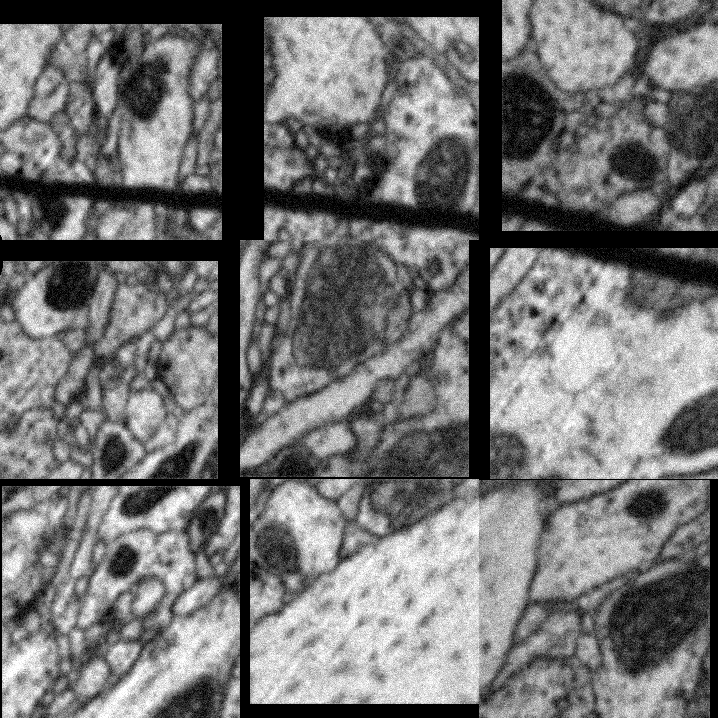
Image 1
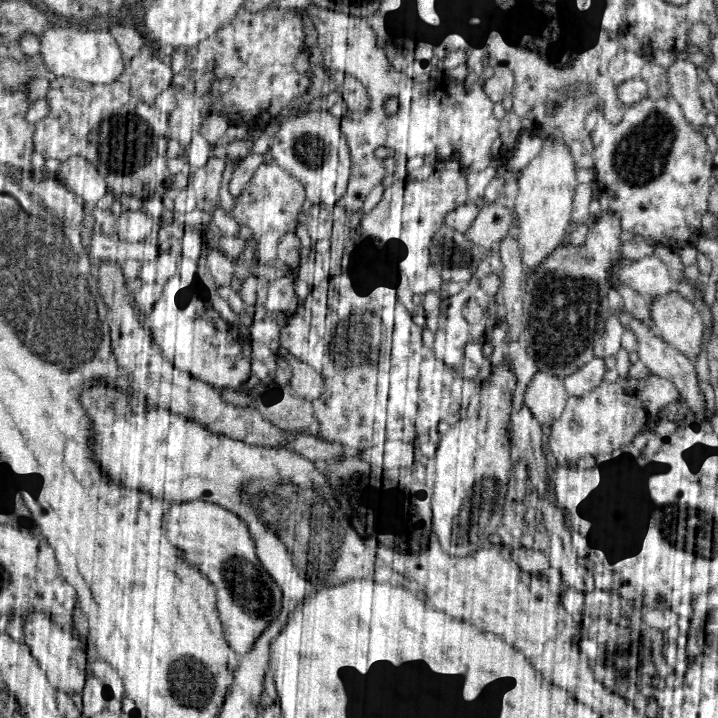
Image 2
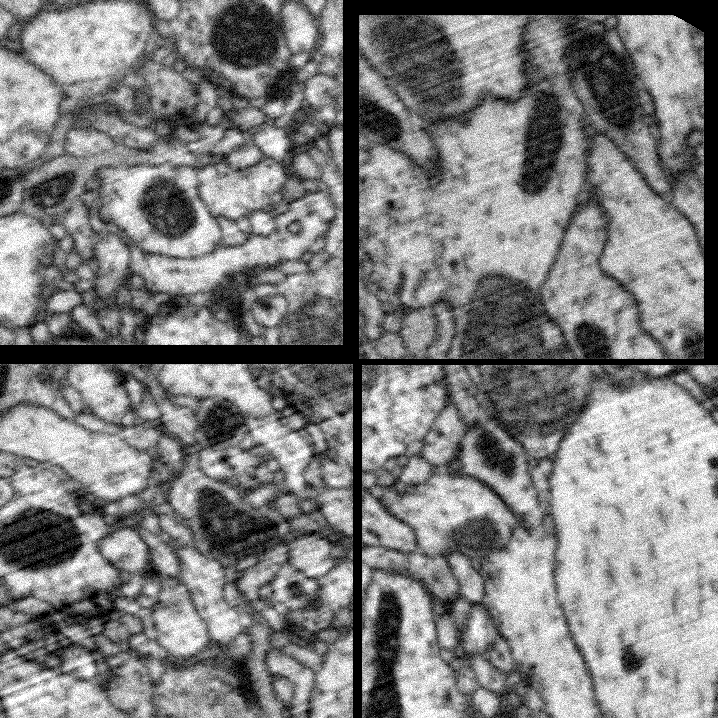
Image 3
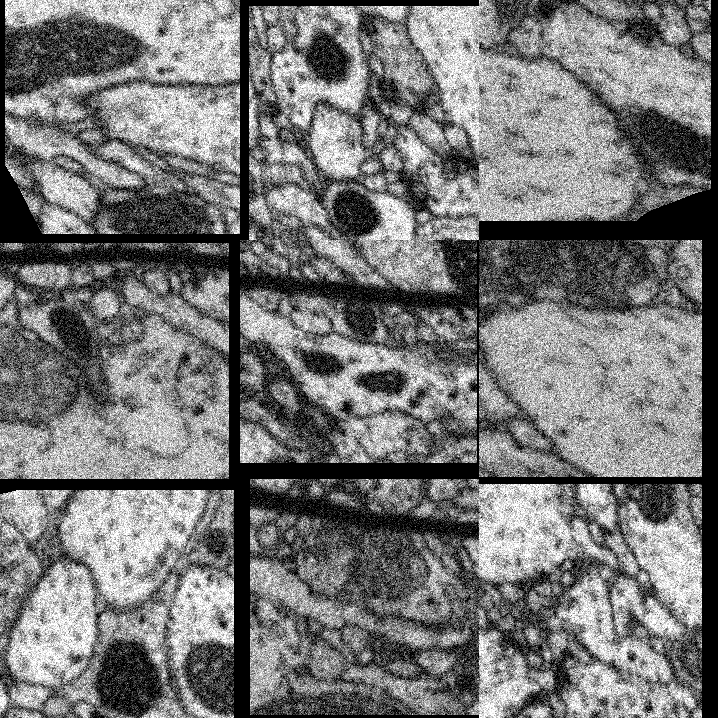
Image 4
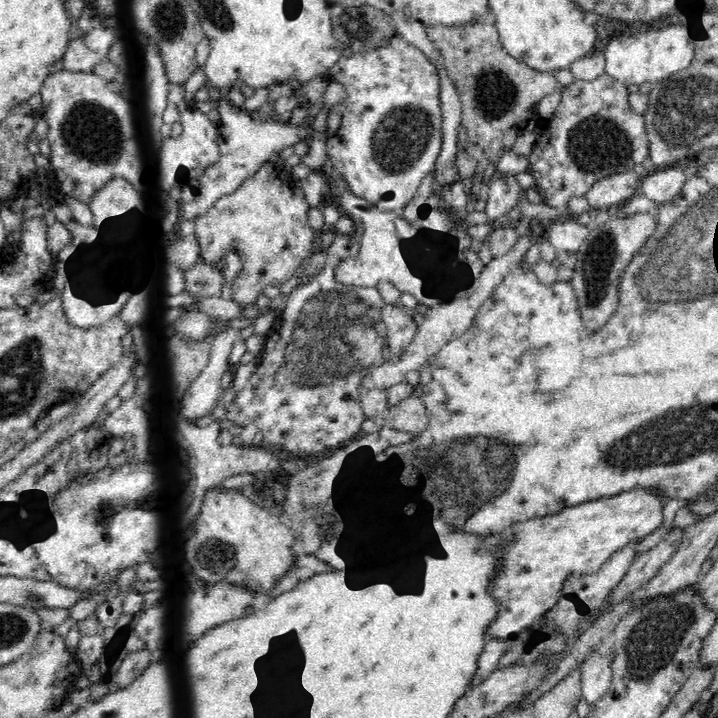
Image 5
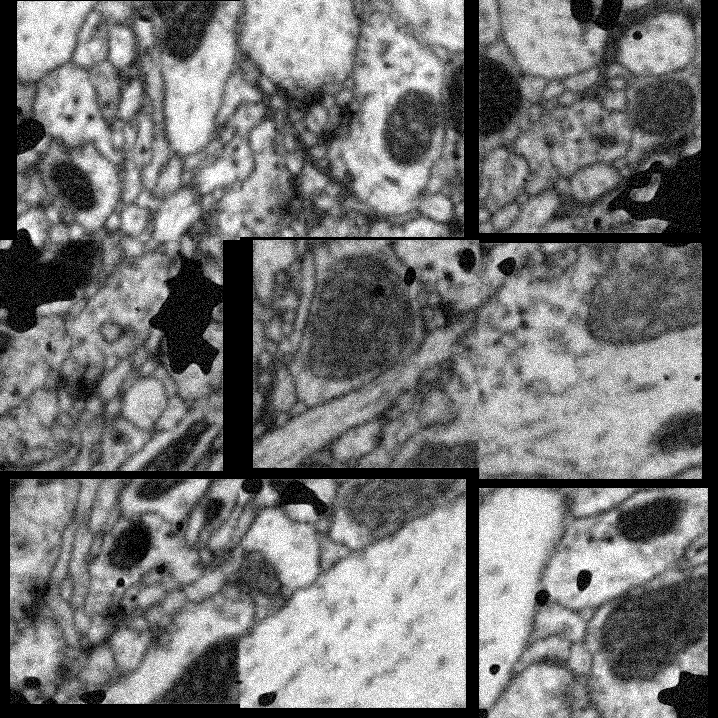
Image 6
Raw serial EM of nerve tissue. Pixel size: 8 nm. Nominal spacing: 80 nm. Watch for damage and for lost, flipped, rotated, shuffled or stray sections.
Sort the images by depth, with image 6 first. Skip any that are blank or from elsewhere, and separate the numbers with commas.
6, 1, 4, 5, 3, 2

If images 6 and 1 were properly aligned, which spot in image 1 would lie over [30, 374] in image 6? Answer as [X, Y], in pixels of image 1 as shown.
[26, 392]

